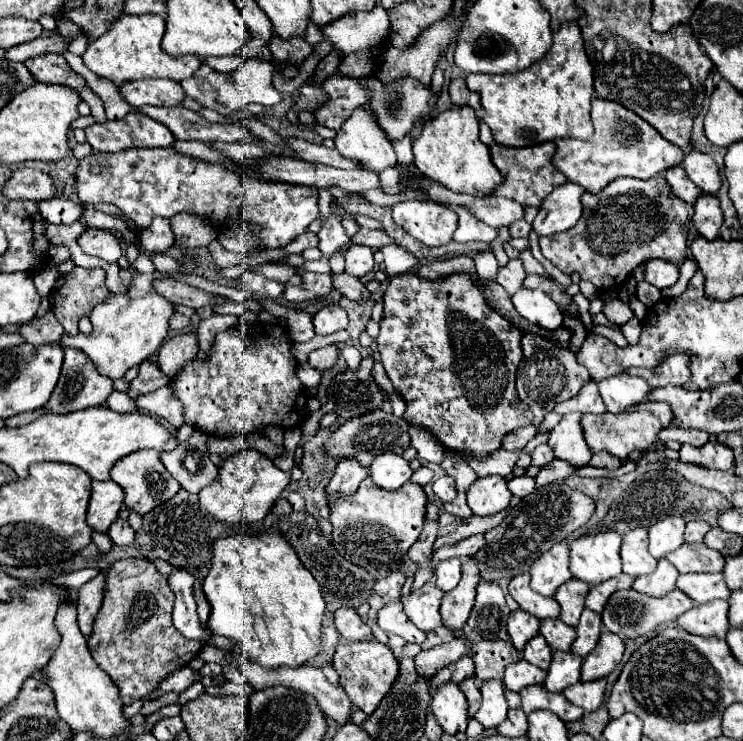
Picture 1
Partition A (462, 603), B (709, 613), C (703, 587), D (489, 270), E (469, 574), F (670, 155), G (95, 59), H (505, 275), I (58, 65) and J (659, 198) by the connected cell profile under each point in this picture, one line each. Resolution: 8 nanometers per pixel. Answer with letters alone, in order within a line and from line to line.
A E
B
C
D
F
G
H
I
J

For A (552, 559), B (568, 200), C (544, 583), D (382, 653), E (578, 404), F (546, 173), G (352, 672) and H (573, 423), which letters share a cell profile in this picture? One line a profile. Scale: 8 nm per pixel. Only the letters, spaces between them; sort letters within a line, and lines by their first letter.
A C
B
D G
E
F
H

